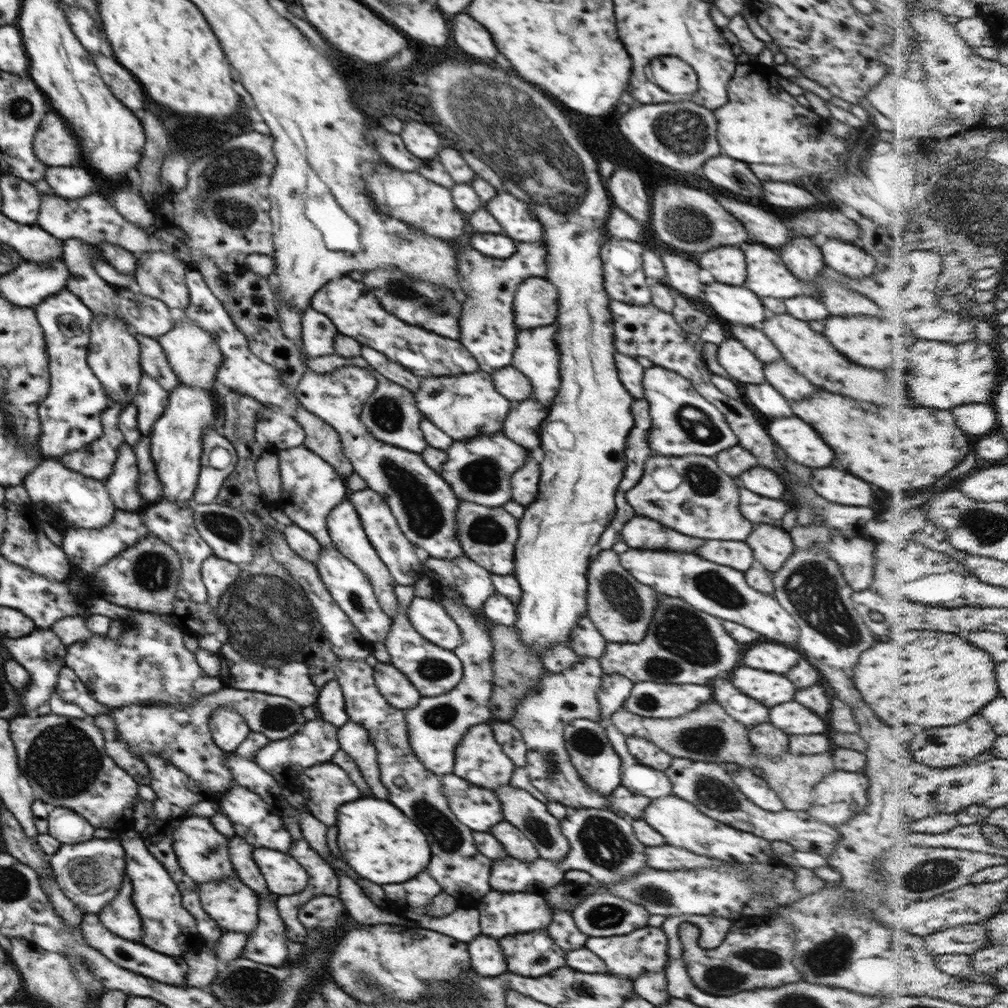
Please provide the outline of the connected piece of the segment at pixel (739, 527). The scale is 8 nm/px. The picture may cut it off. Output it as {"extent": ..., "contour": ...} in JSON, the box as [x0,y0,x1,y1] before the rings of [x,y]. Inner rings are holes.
{"extent":[625,454,754,540],"contour":[[[652,454],[646,460],[638,484],[625,494],[625,499],[638,516],[656,518],[656,522],[676,532],[708,540],[744,540],[752,532],[754,524],[748,522],[738,510],[738,488],[734,480],[726,476],[716,464],[712,457],[700,455],[668,458]],[[658,472],[668,474],[670,480],[672,476],[674,480],[678,476],[680,484],[676,484],[672,490],[668,490],[668,486],[658,486],[656,482]]]}

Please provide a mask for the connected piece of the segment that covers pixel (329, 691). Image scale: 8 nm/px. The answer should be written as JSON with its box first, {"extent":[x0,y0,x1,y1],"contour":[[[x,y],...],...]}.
{"extent":[314,678,349,728],"contour":[[[336,678],[319,689],[314,708],[319,718],[338,728],[349,721],[343,692]]]}

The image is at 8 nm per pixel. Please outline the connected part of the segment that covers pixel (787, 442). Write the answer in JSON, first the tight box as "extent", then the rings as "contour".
{"extent":[768,418,834,468],"contour":[[[780,418],[768,424],[768,434],[774,442],[798,464],[810,468],[824,468],[834,462],[834,452],[830,446],[800,418]]]}

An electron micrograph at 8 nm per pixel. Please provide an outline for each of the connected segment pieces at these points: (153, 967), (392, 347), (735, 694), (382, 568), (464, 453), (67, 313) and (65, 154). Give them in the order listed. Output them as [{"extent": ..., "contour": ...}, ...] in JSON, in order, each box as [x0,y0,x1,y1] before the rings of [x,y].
[{"extent":[78,913,188,986],"contour":[[[85,913],[81,924],[78,926],[81,929],[82,937],[84,941],[88,943],[88,947],[96,949],[108,958],[112,960],[114,964],[118,964],[120,968],[126,968],[130,972],[136,972],[140,976],[146,976],[146,978],[152,978],[152,980],[158,980],[158,982],[164,982],[164,984],[172,984],[172,986],[184,986],[182,982],[182,972],[186,976],[188,972],[188,966],[184,962],[184,958],[168,958],[164,954],[158,954],[150,948],[146,948],[141,943],[130,942],[130,940],[124,940],[124,938],[118,938],[111,930],[108,930],[99,919],[99,916],[94,913]]]},{"extent":[311,275,480,378],"contour":[[[348,275],[322,285],[312,297],[311,307],[325,314],[339,334],[354,338],[362,346],[384,354],[390,361],[411,369],[421,378],[458,376],[480,370],[477,361],[459,340],[444,338],[418,326],[408,326],[397,316],[392,316],[365,284],[348,278]]]},{"extent":[714,678,768,727],"contour":[[[716,678],[714,686],[714,700],[732,717],[738,720],[740,724],[750,727],[750,724],[760,724],[768,720],[768,708],[762,706],[760,702],[740,694],[740,690],[736,690],[732,686],[730,680],[726,678]]]},{"extent":[327,498,398,616],"contour":[[[348,498],[344,499],[339,505],[336,505],[327,516],[327,529],[332,539],[332,544],[348,560],[351,560],[368,578],[372,585],[374,594],[380,604],[380,609],[388,616],[397,615],[398,602],[394,587],[397,585],[394,577],[390,574],[388,567],[378,556],[376,549],[370,544],[366,532],[364,532],[360,515],[352,506]]]},{"extent":[439,430,530,507],"contour":[[[501,430],[465,441],[453,441],[446,451],[448,462],[439,475],[450,485],[456,498],[488,507],[502,507],[513,499],[510,476],[526,464],[527,454],[530,453],[530,450],[510,440]]]},{"extent":[33,288,111,458],"contour":[[[66,288],[45,298],[33,309],[43,330],[51,374],[48,397],[37,408],[42,422],[40,452],[44,458],[57,457],[89,445],[102,434],[101,412],[111,401],[87,362],[93,311]]]},{"extent":[33,111,83,167],"contour":[[[53,111],[42,118],[34,135],[33,153],[48,167],[83,165],[78,140],[65,120]]]}]

